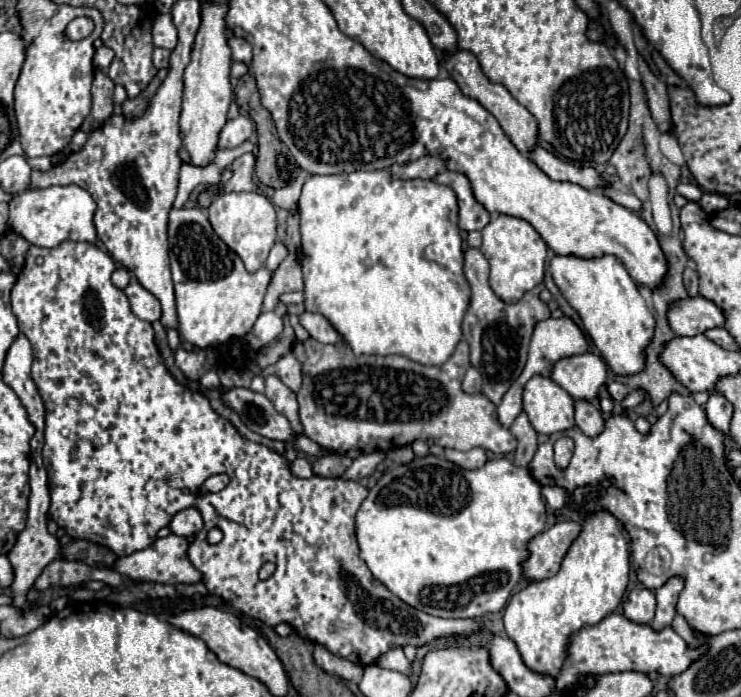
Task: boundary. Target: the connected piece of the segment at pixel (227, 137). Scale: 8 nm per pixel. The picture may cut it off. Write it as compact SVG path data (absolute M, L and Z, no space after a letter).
M241 114L235 120L227 120L227 124L223 126L221 134L219 134L219 142L217 142L217 150L227 150L227 148L237 148L239 144L243 144L245 140L249 140L249 136L253 134L255 124L249 116Z

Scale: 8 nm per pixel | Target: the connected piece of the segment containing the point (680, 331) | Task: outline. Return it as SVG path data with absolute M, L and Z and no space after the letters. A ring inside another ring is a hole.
M701 294L687 296L683 300L671 302L667 310L667 322L677 336L703 334L707 328L717 328L725 324L725 314Z

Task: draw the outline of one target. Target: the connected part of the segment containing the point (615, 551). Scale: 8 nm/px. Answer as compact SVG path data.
M583 486L583 488L575 488L571 492L571 502L579 508L579 516L583 518L583 524L581 524L581 534L569 546L563 562L561 562L559 572L547 580L527 584L519 594L511 596L509 604L505 606L505 612L503 612L503 626L505 626L507 636L517 644L523 662L531 670L541 672L541 674L551 674L551 676L559 674L559 670L567 658L569 634L577 632L585 624L597 624L607 614L611 614L621 604L621 598L623 598L627 582L629 582L629 546L627 546L627 540L623 536L621 524L605 508L595 510L595 512L587 512L585 504L587 504L589 494L599 496L601 486Z

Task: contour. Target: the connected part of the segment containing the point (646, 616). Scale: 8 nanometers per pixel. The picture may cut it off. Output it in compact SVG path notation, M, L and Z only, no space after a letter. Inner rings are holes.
M633 588L623 604L623 616L637 624L649 624L655 616L655 592L647 588Z

